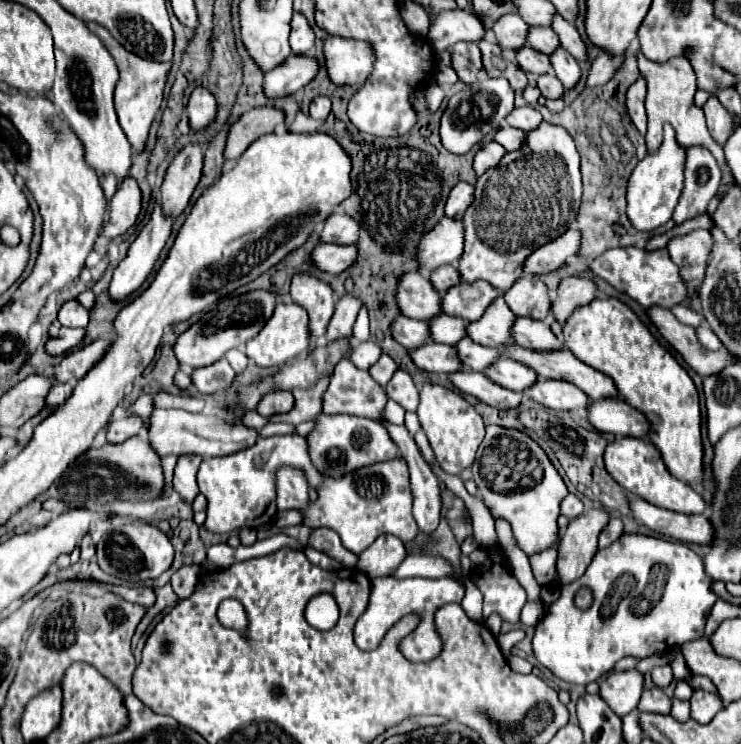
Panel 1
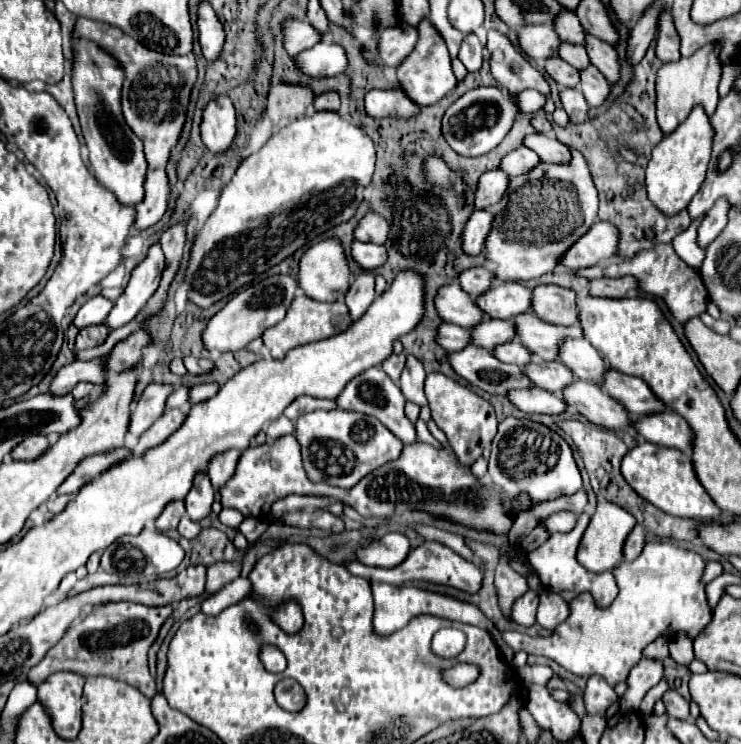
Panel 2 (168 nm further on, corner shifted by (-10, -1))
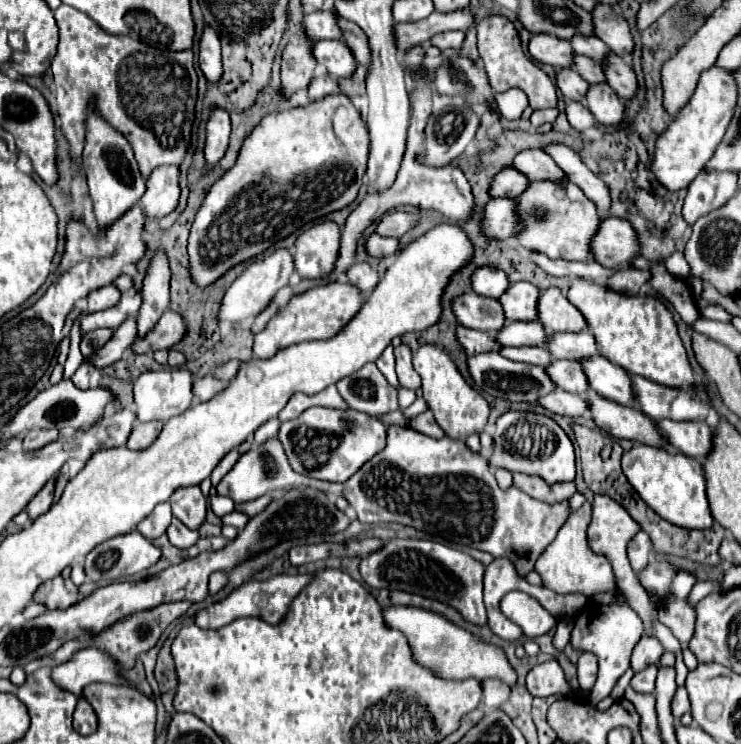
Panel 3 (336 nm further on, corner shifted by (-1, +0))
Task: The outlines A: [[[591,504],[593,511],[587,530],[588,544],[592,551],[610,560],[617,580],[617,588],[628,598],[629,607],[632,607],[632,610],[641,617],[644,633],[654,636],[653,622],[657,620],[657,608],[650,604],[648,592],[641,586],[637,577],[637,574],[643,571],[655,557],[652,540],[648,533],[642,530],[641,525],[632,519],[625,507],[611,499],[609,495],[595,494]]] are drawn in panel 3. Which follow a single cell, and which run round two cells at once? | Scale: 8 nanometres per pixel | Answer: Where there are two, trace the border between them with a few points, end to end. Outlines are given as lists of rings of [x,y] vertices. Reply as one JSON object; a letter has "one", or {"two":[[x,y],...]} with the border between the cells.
{"A":{"two":[[641,530],[626,546],[629,563],[637,573]]}}

